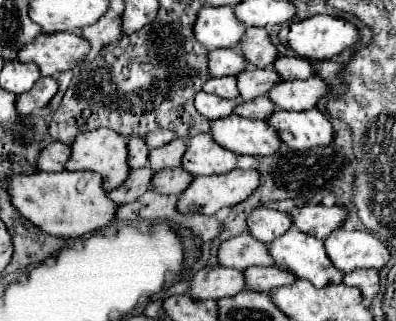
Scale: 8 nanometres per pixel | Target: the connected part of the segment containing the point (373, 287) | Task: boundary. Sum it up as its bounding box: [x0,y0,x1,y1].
[343,269,379,303]

